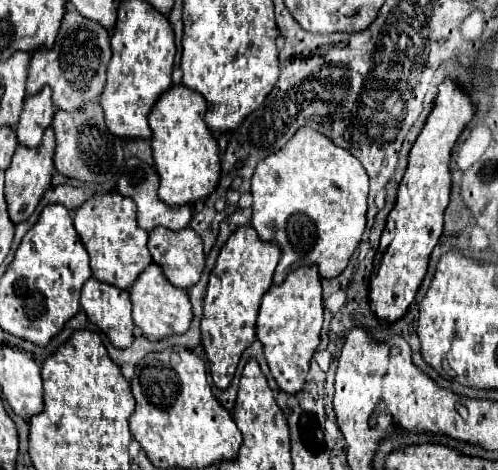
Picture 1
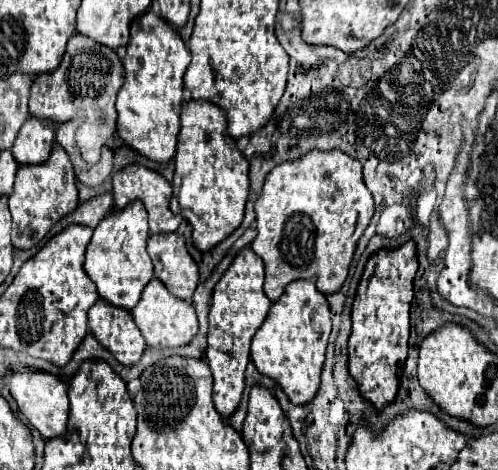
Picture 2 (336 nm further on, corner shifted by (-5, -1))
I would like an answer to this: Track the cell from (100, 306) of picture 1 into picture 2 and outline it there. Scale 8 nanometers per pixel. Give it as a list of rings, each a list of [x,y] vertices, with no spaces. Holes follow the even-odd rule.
[[[100,298],[88,310],[88,324],[96,340],[110,350],[120,364],[134,366],[140,360],[146,342],[140,330],[134,326],[132,314],[128,310],[112,306]]]

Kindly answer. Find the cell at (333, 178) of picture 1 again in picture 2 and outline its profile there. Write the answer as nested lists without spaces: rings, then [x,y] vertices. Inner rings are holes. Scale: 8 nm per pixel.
[[[314,150],[304,158],[278,164],[272,172],[268,172],[262,194],[254,204],[254,210],[258,236],[252,242],[252,250],[264,260],[264,292],[272,302],[276,302],[282,296],[284,288],[294,280],[314,280],[322,294],[334,294],[342,288],[348,276],[356,244],[372,220],[374,200],[370,190],[362,182],[362,166],[358,160],[350,158],[340,150]]]

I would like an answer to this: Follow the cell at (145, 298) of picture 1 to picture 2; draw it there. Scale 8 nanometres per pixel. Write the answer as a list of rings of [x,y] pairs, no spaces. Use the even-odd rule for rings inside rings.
[[[152,278],[148,282],[148,286],[142,292],[140,302],[132,310],[132,316],[134,316],[136,326],[142,330],[146,344],[152,348],[158,348],[158,350],[186,346],[198,334],[198,320],[196,320],[196,312],[194,312],[192,302],[186,302],[186,300],[172,296],[158,278]]]

